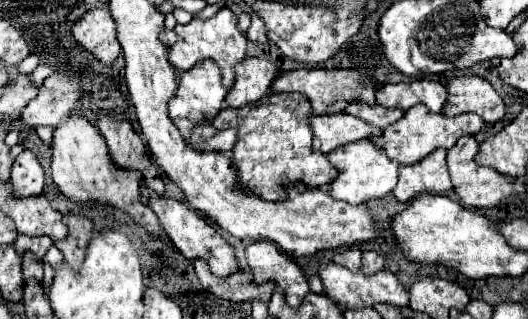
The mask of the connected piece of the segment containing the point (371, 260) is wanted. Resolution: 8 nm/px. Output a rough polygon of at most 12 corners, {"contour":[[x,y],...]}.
{"contour":[[362,252],[362,272],[372,276],[384,268],[378,252]]}

